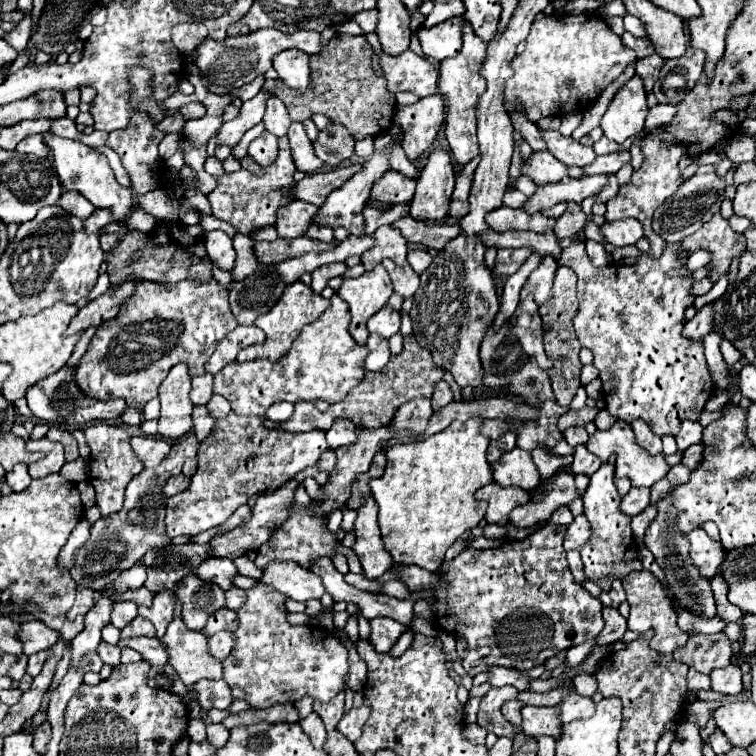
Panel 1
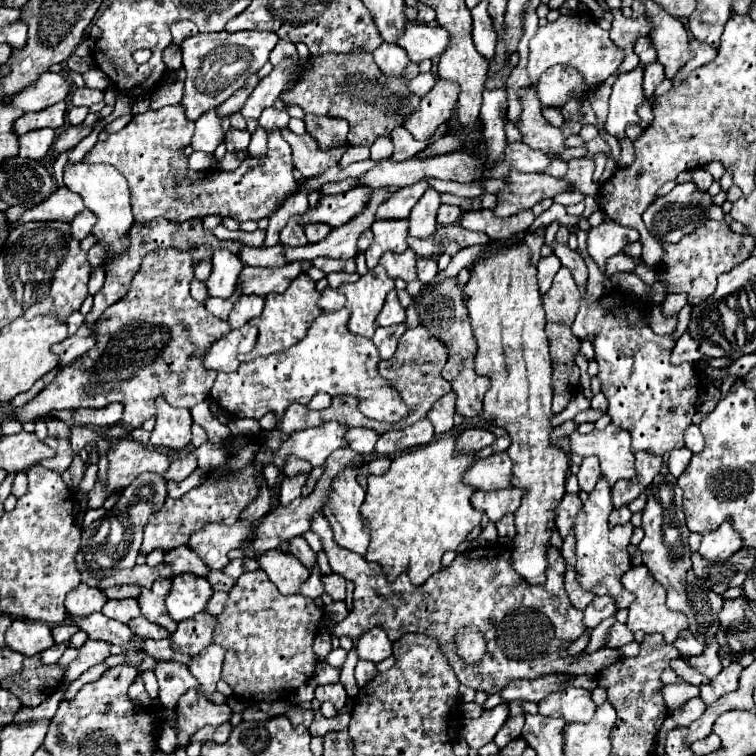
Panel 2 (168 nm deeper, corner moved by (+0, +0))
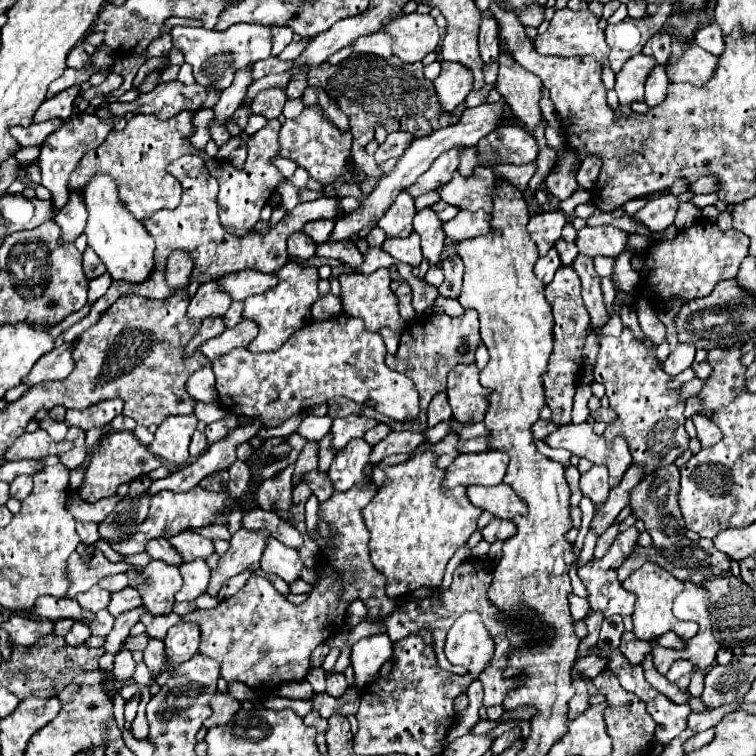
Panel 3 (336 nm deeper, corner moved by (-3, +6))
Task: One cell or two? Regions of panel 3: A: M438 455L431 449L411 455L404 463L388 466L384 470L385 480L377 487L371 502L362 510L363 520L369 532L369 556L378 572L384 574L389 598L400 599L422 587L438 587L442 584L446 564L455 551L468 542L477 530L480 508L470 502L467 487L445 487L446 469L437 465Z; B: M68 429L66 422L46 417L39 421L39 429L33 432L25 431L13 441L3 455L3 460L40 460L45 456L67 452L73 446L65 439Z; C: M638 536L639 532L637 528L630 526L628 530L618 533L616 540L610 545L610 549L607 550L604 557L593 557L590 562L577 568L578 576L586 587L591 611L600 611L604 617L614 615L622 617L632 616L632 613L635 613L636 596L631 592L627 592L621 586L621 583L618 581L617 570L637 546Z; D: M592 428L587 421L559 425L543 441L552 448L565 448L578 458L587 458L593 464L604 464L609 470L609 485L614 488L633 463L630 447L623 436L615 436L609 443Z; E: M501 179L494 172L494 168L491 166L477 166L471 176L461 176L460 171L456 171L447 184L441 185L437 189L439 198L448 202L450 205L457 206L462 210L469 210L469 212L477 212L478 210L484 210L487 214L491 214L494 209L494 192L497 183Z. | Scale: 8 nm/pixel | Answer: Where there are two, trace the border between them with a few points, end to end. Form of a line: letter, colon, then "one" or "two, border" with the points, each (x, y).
A: one
B: two, border (39, 429), (42, 428), (54, 441), (64, 439)
C: one
D: one
E: one

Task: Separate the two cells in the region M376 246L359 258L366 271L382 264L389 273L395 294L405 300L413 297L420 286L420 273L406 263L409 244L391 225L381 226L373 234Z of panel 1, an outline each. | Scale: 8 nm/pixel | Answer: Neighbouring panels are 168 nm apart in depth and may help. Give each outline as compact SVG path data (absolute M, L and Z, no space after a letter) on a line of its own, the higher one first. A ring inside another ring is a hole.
M385 225L377 228L373 236L376 238L376 246L359 258L366 271L373 270L375 266L382 264L384 259L390 259L397 266L405 265L409 244L399 230Z
M384 259L382 265L389 273L395 294L405 300L415 295L420 286L420 273L411 268L409 263L405 263L404 266L397 266L390 259Z

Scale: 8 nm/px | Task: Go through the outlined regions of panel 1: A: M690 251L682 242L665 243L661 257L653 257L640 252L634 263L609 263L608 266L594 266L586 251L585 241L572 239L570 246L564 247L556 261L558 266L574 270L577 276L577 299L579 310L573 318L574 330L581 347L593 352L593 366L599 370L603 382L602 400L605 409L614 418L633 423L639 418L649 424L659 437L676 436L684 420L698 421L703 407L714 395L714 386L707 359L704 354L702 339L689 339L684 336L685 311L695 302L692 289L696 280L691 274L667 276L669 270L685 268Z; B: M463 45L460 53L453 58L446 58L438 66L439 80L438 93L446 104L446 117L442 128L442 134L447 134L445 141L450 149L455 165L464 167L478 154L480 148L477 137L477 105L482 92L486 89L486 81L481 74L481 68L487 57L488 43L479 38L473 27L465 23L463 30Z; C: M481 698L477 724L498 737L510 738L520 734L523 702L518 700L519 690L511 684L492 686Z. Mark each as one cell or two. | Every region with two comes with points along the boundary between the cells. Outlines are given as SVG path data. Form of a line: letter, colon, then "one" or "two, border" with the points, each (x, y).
A: one
B: one
C: two, border (517, 699), (514, 698), (506, 701), (500, 707), (500, 711), (506, 719), (518, 727)

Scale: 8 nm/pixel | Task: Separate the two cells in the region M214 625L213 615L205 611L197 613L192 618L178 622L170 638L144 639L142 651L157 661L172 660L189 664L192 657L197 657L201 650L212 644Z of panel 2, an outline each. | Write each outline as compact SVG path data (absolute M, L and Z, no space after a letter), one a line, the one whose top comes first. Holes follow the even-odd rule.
M205 611L178 622L176 629L170 633L172 650L185 653L188 657L197 657L201 650L212 644L214 625L213 615Z
M170 638L162 640L144 639L142 645L143 653L155 658L155 660L172 660L186 665L190 663L192 657L186 656L185 653L178 653L172 650L172 642Z

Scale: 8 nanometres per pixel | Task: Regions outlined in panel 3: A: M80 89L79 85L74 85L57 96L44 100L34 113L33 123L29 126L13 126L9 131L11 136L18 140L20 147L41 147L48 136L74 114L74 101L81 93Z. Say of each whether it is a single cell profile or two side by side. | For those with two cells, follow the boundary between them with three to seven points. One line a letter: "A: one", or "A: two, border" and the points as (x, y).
A: two, border (63, 120), (54, 117), (33, 122)

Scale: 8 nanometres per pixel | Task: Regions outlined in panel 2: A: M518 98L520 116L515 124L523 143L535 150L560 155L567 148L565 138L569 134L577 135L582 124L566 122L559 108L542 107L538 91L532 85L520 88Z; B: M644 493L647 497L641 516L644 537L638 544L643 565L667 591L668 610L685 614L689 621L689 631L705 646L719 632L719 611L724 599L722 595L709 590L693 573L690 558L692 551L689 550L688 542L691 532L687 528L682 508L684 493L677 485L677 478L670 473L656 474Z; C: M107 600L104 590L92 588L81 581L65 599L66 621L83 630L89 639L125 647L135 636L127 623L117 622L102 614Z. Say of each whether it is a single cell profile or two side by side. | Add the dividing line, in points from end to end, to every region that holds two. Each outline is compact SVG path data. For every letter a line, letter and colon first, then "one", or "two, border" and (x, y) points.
A: two, border (542, 107), (542, 115), (552, 125), (559, 127), (565, 122)
B: one
C: two, border (67, 613), (75, 617), (82, 617), (93, 612), (101, 613)

